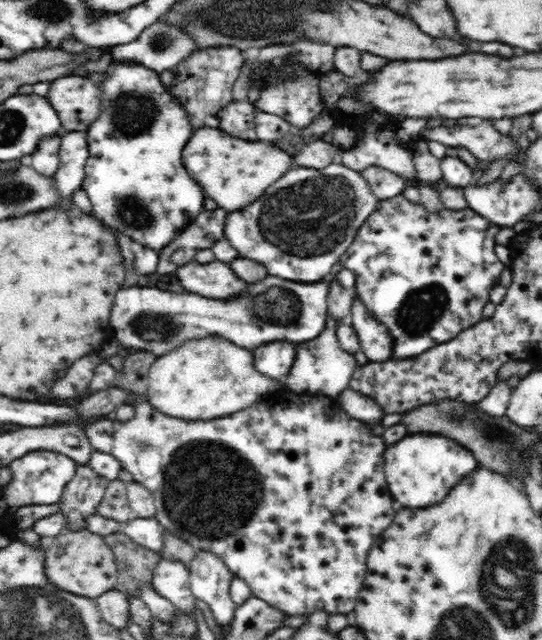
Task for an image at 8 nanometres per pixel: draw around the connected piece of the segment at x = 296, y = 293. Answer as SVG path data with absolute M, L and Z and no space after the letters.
M270 274L260 280L260 283L248 284L248 291L245 291L244 295L227 302L207 299L191 292L172 293L158 288L134 286L118 291L116 301L111 307L109 322L112 326L112 337L121 343L121 347L145 349L146 352L154 352L157 357L180 347L186 339L198 339L206 335L217 335L218 338L225 338L250 350L269 341L290 341L299 344L319 336L324 329L328 319L328 293L330 281L327 279L317 283L303 283L288 281Z

